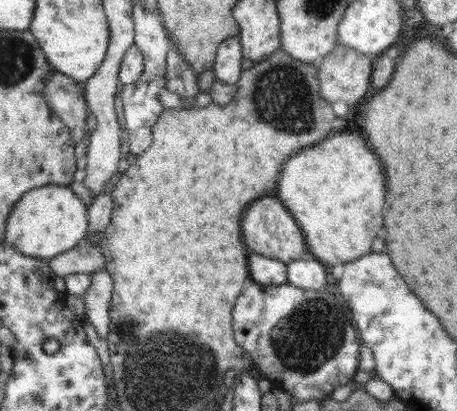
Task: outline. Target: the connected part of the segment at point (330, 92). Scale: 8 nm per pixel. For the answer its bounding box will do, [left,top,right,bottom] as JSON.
[318,46,374,104]

